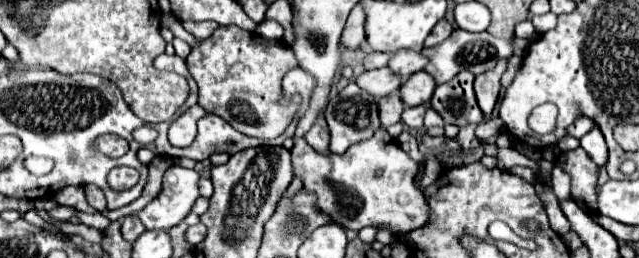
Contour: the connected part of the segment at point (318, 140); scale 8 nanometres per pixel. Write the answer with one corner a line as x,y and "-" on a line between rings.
319,117
319,123
305,135
305,141
321,155
331,153
329,151
329,139
331,139
331,135
329,135
329,129
327,129
327,123
323,117

